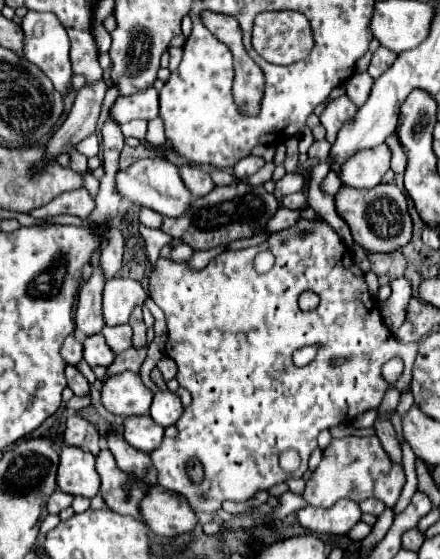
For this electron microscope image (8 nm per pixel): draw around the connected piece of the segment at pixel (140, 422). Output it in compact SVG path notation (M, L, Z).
M137 416L125 420L123 436L133 448L149 454L161 446L163 428L157 426L151 416Z

